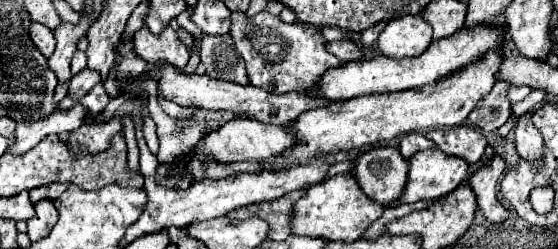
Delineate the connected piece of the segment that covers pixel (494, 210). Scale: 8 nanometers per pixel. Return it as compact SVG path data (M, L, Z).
M492 155L492 159L484 167L476 169L468 179L472 191L476 193L478 209L492 223L500 223L508 217L508 209L496 197L496 187L504 169L506 169L504 159L500 155Z

